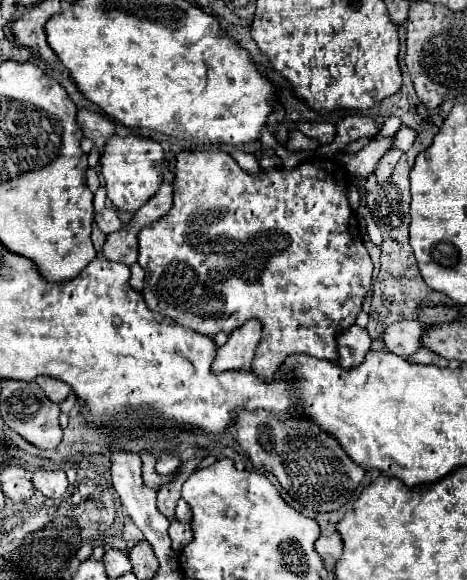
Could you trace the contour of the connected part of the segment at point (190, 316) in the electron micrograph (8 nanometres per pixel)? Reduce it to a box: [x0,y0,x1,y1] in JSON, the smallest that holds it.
[138,151,372,379]

